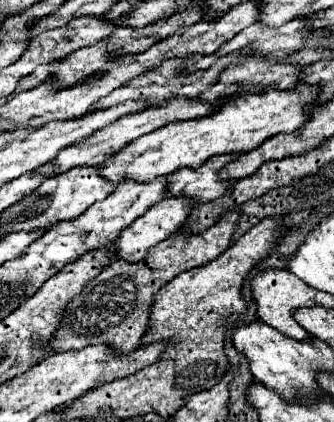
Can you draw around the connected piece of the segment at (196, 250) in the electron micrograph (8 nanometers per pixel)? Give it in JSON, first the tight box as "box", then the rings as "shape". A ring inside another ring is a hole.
{"box":[47,210,239,354],"shape":[[[229,210],[201,234],[171,234],[163,242],[155,244],[149,250],[147,258],[137,264],[129,264],[125,260],[111,262],[83,288],[79,296],[73,296],[69,300],[57,334],[51,336],[51,340],[47,342],[49,354],[83,350],[91,344],[111,344],[117,352],[133,352],[135,348],[139,348],[139,340],[147,332],[153,296],[159,292],[159,288],[173,280],[177,274],[195,266],[203,266],[223,254],[229,248],[229,240],[235,232],[239,216],[239,212]]]}

